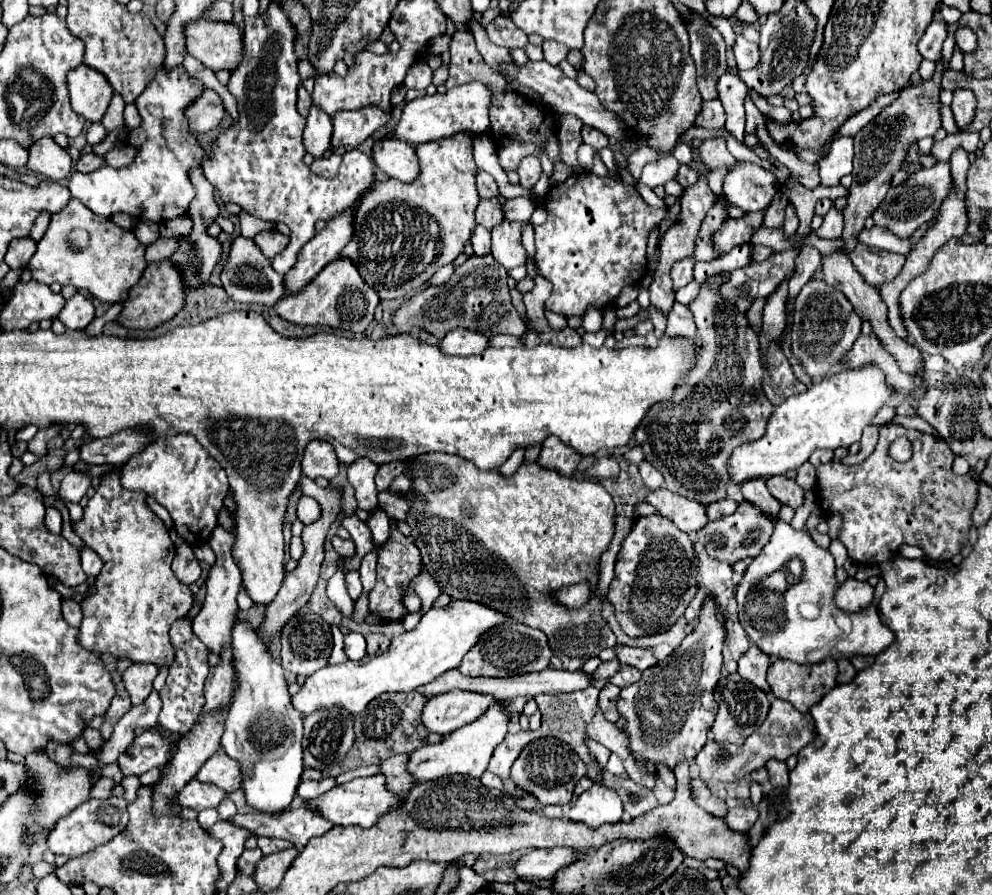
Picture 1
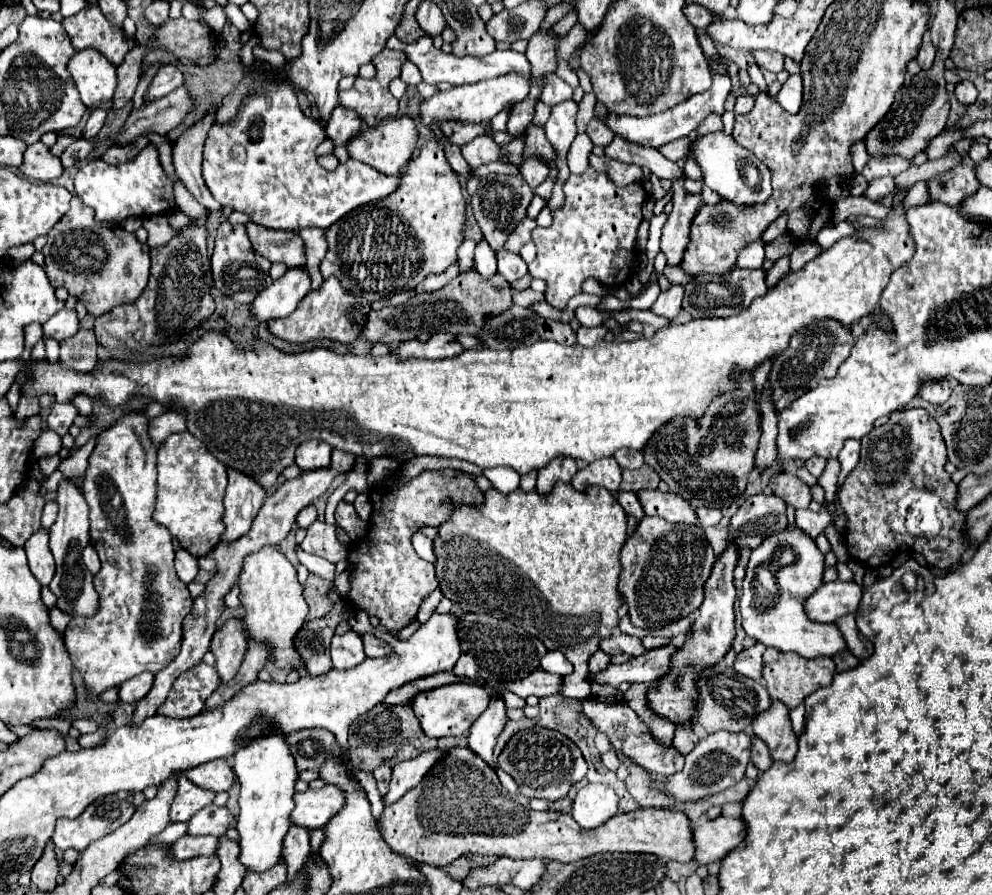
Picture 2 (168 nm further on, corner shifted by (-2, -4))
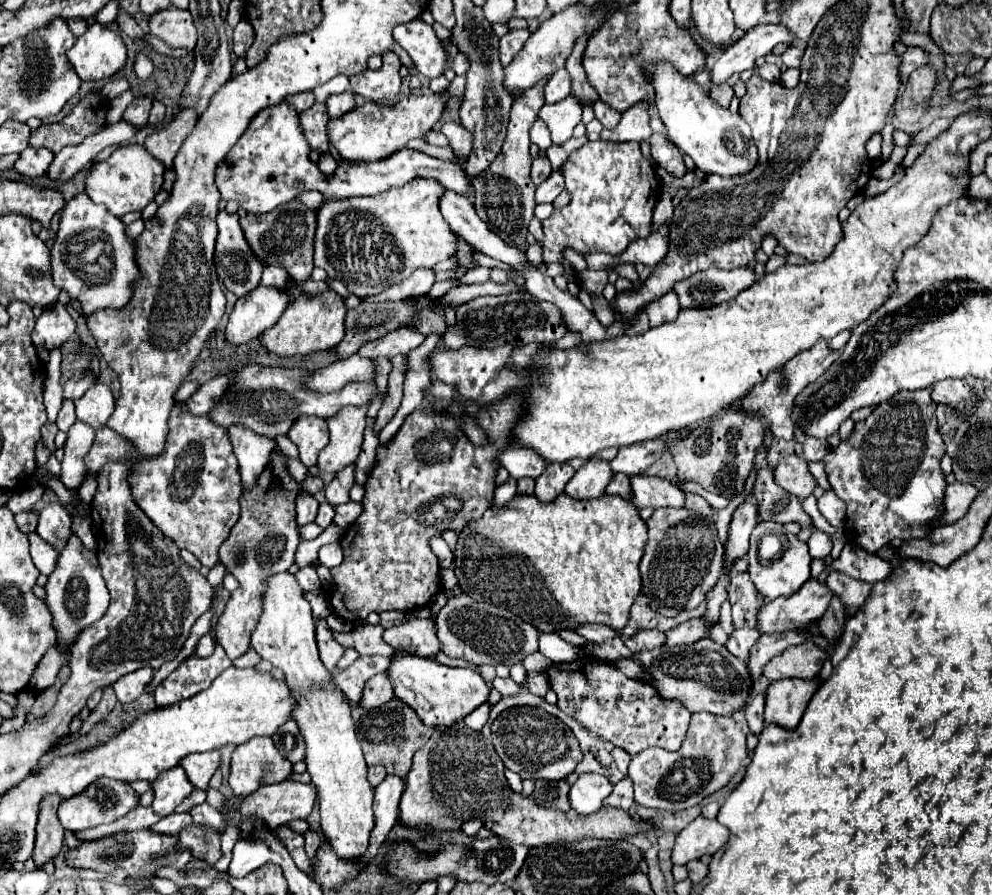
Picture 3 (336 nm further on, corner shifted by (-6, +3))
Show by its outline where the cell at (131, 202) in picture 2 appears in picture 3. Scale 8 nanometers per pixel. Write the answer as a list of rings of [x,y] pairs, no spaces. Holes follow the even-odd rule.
[[[124,145],[118,147],[108,159],[92,163],[84,181],[86,195],[94,203],[102,203],[112,215],[122,217],[130,211],[142,211],[148,203],[154,201],[156,193],[162,187],[166,167],[162,161],[154,159],[144,145]]]

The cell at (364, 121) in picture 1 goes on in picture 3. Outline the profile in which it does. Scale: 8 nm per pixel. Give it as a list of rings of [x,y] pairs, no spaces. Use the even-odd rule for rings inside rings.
[[[344,91],[344,93],[338,93],[338,95],[330,95],[328,101],[328,115],[330,119],[338,119],[340,115],[346,115],[348,111],[356,109],[358,103],[356,103],[356,97],[350,93],[350,91]]]

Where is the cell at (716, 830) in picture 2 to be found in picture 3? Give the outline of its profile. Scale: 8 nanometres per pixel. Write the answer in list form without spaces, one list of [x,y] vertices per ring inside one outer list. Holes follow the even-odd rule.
[[[696,817],[686,829],[676,835],[676,845],[672,851],[674,865],[686,865],[688,861],[700,859],[702,855],[714,855],[726,845],[730,831],[716,819]]]

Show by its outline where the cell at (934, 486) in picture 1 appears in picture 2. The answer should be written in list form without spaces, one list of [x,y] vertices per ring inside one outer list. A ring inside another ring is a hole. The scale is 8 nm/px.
[[[924,408],[896,410],[894,414],[890,414],[890,420],[884,426],[874,428],[870,430],[870,434],[866,434],[866,438],[860,438],[860,444],[860,462],[846,476],[838,490],[840,508],[846,514],[844,542],[848,554],[864,564],[872,562],[872,566],[878,568],[882,564],[888,564],[900,546],[908,546],[922,554],[926,562],[936,568],[954,566],[968,546],[962,536],[966,514],[954,508],[956,484],[944,470],[946,446],[942,442],[938,422]]]

